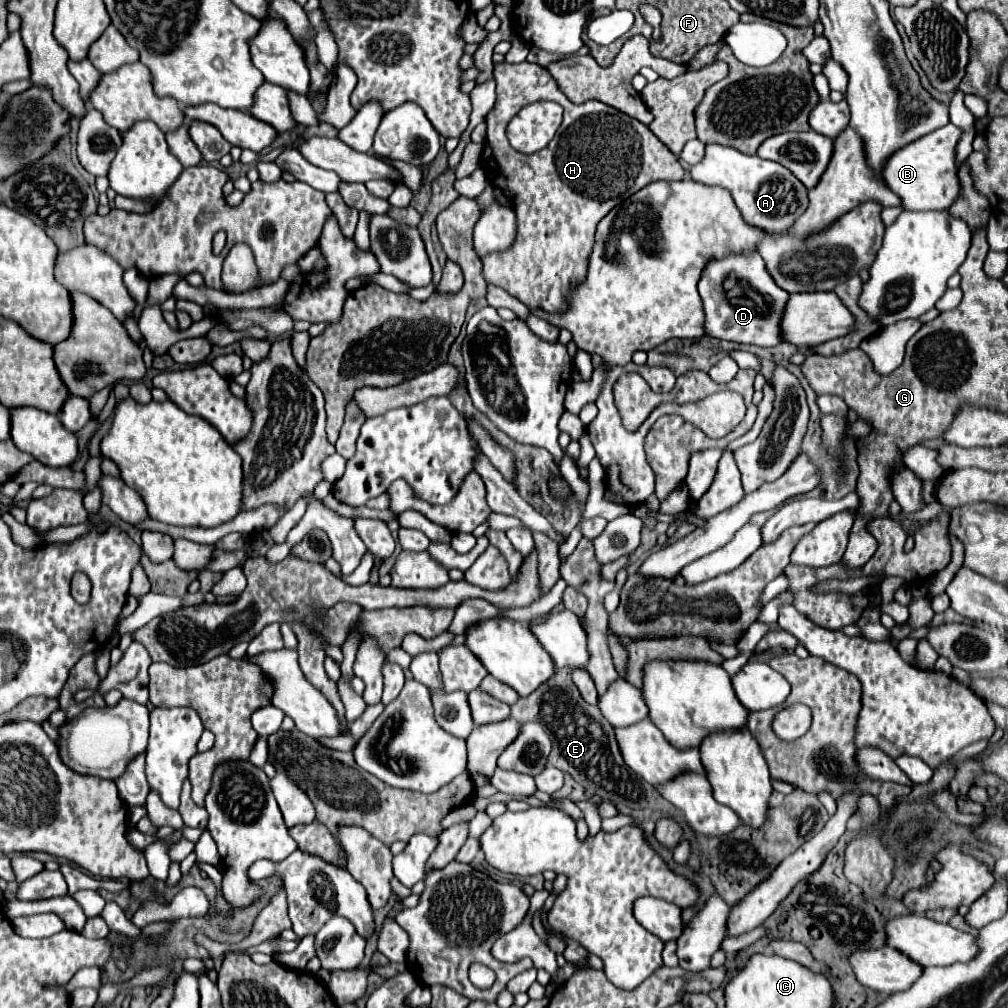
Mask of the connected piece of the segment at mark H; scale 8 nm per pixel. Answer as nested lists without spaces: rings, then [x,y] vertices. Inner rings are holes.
[[[522,62],[522,64],[494,64],[496,78],[496,94],[498,100],[494,108],[486,116],[488,136],[486,148],[482,152],[482,168],[488,174],[490,184],[494,186],[494,166],[506,178],[504,186],[514,190],[514,210],[518,216],[518,236],[510,250],[488,254],[482,258],[484,278],[500,288],[504,288],[510,296],[524,302],[528,308],[542,308],[546,312],[562,312],[564,296],[568,290],[576,286],[576,282],[584,280],[588,268],[588,256],[594,246],[596,224],[624,198],[636,194],[646,184],[656,180],[684,180],[686,172],[682,170],[678,156],[674,156],[642,122],[622,114],[620,110],[606,106],[598,100],[588,100],[584,104],[572,104],[556,86],[556,80],[550,72],[538,64]],[[538,100],[554,100],[564,108],[564,122],[558,128],[552,142],[534,154],[516,152],[506,138],[506,126],[512,116],[518,114],[524,106]]]

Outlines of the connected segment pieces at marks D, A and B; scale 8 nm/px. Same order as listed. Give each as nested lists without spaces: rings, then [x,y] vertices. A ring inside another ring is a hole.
[[[740,252],[708,262],[702,270],[698,292],[704,306],[706,336],[756,346],[776,346],[782,342],[778,322],[782,318],[788,292],[776,286],[758,252]]]
[[[706,144],[704,158],[696,166],[690,166],[688,178],[706,186],[726,188],[744,222],[764,230],[766,234],[780,234],[788,230],[808,208],[808,192],[804,190],[804,184],[788,172],[788,168],[758,156],[742,154],[728,146]]]
[[[946,124],[944,128],[918,138],[916,142],[896,150],[886,166],[880,170],[880,178],[886,188],[890,188],[902,202],[904,210],[922,212],[922,210],[948,210],[950,204],[960,194],[960,180],[954,166],[954,148],[958,144],[960,130],[954,124]]]

